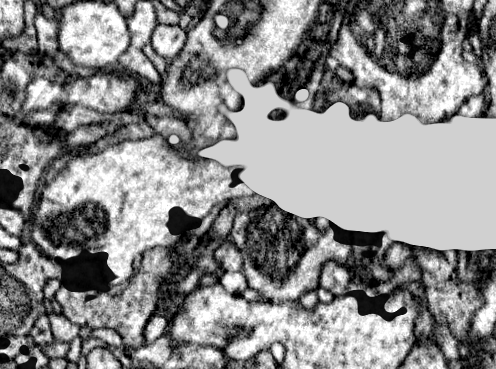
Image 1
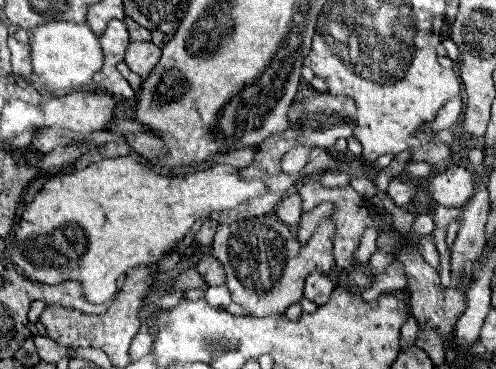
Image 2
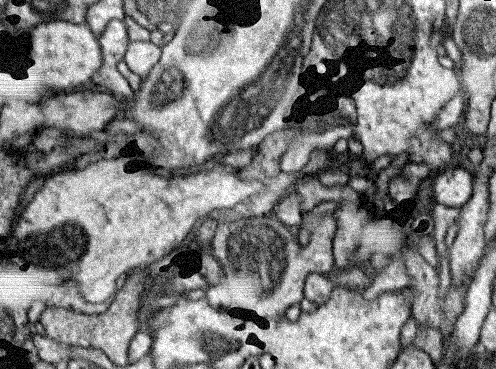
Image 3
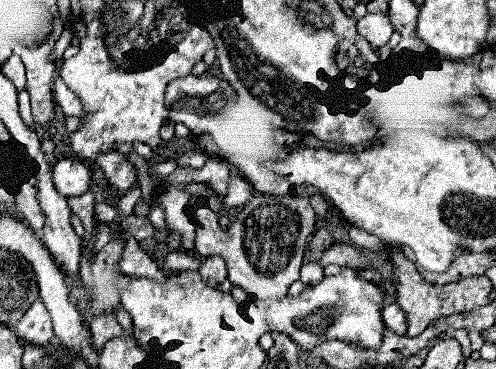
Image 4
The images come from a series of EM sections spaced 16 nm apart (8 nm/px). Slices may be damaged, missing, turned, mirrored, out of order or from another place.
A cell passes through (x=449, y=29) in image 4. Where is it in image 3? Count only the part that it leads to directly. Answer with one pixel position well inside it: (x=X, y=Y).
(x=64, y=55)

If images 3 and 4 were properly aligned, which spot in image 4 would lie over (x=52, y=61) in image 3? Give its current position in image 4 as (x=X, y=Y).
(x=465, y=29)

